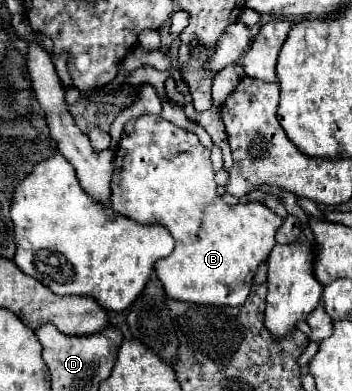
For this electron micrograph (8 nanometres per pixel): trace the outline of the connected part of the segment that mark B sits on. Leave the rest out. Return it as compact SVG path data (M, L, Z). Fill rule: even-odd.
M156 115L138 117L124 127L124 135L114 153L114 175L112 175L112 197L110 197L112 209L130 219L138 219L138 223L158 221L172 233L172 237L176 239L174 251L168 257L156 261L154 265L158 279L162 281L166 293L172 299L200 303L200 305L206 303L206 305L238 307L246 301L250 293L258 265L262 265L268 259L270 251L276 245L276 231L282 225L282 217L262 203L226 205L222 199L216 197L218 193L216 193L210 151L200 145L194 133L174 127L170 121L164 121L162 117ZM180 153L188 153L188 157L180 161Z

